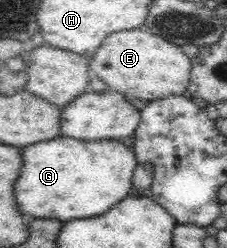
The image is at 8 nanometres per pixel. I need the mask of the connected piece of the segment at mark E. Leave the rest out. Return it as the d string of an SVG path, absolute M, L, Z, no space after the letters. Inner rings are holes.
M137 28L107 35L88 59L88 69L102 79L111 91L121 93L128 99L153 101L169 95L187 94L191 60L177 44Z

